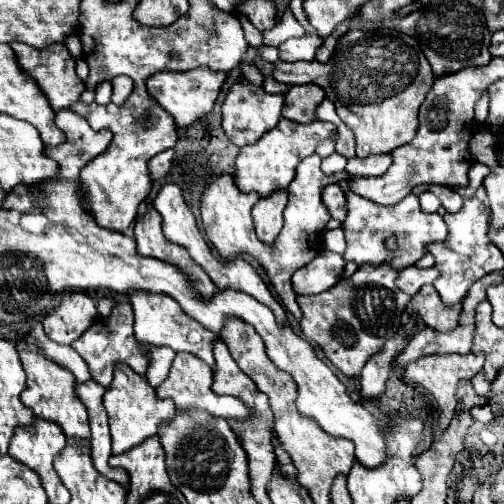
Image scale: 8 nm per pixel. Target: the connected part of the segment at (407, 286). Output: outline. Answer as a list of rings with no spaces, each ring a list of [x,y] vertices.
[[[407,266],[401,270],[401,278],[397,280],[397,286],[401,286],[401,290],[405,290],[405,294],[413,296],[419,292],[421,286],[425,284],[433,284],[437,278],[437,270],[435,268],[417,268],[417,266]]]

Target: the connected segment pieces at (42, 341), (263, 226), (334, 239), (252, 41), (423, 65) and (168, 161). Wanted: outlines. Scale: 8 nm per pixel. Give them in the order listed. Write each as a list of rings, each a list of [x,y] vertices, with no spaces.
[[[37,324],[37,326],[33,328],[33,332],[29,334],[27,340],[29,340],[29,342],[35,342],[47,358],[57,362],[57,364],[61,364],[61,366],[65,366],[67,370],[71,370],[71,372],[75,374],[77,382],[87,382],[87,380],[91,378],[85,360],[83,360],[71,346],[61,346],[61,344],[49,340],[49,338],[45,336],[41,324]]]
[[[277,190],[277,194],[269,194],[259,198],[253,206],[253,224],[257,236],[263,242],[275,242],[277,234],[283,228],[283,210],[287,206],[287,190]]]
[[[341,228],[323,232],[321,240],[323,240],[325,248],[331,250],[331,252],[337,252],[337,254],[343,254],[345,252],[345,238],[343,238],[343,230]]]
[[[237,14],[239,16],[239,22],[241,22],[241,28],[245,30],[245,38],[249,42],[249,46],[253,48],[259,48],[263,44],[263,38],[261,38],[261,32],[249,22],[249,18],[245,14]]]
[[[349,30],[337,44],[335,54],[325,64],[319,64],[317,60],[311,60],[311,62],[277,60],[273,64],[273,78],[287,86],[305,84],[305,82],[319,84],[327,92],[327,98],[335,102],[339,118],[353,130],[357,138],[357,156],[391,152],[397,146],[403,146],[409,140],[413,140],[415,130],[419,126],[419,120],[417,120],[419,106],[423,104],[429,88],[435,82],[431,66],[425,54],[421,54],[421,48],[417,46],[417,42],[397,30],[377,30],[377,32]]]
[[[165,150],[165,152],[161,152],[161,154],[157,154],[157,156],[151,158],[149,170],[151,170],[151,178],[155,182],[163,180],[163,176],[169,172],[169,168],[173,164],[173,158],[175,158],[175,152],[173,150]]]

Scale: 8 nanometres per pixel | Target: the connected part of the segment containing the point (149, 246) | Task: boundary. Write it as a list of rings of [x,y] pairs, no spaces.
[[[151,206],[147,210],[147,214],[143,214],[137,224],[135,224],[135,240],[137,240],[137,252],[141,256],[151,256],[163,262],[169,262],[173,266],[181,266],[181,270],[185,270],[185,274],[193,274],[193,278],[197,278],[197,290],[201,290],[201,294],[205,294],[205,298],[209,298],[209,294],[217,294],[217,286],[209,280],[209,276],[205,274],[205,270],[201,270],[201,266],[197,266],[193,262],[193,258],[189,258],[189,252],[173,242],[169,242],[163,232],[161,232],[161,216],[157,214],[157,210]]]

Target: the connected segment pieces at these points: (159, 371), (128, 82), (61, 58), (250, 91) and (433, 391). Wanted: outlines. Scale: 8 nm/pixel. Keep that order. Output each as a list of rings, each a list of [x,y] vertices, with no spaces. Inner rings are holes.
[[[145,344],[143,350],[147,350],[147,354],[151,358],[151,364],[149,364],[149,370],[147,370],[147,380],[155,388],[155,386],[159,386],[167,378],[171,362],[175,358],[175,352],[169,350],[169,348],[151,346],[151,344]]]
[[[120,75],[115,77],[111,81],[111,84],[111,101],[118,106],[123,105],[133,90],[132,79],[128,76]]]
[[[13,42],[11,48],[15,50],[21,68],[25,68],[25,72],[37,80],[39,88],[49,98],[49,102],[51,102],[51,106],[53,106],[55,112],[63,110],[63,108],[69,108],[73,102],[79,100],[81,92],[85,90],[85,84],[75,74],[75,58],[67,50],[67,46],[47,46],[45,50],[37,50],[37,48],[25,46],[21,42]]]
[[[237,82],[223,102],[223,130],[239,148],[255,144],[265,132],[269,132],[277,126],[284,100],[285,96],[281,94],[267,94],[262,88],[257,88],[249,82],[245,82],[245,84]]]
[[[445,354],[445,356],[425,356],[425,358],[419,358],[417,362],[411,362],[407,368],[405,368],[405,374],[403,374],[403,380],[411,380],[419,386],[425,388],[425,392],[437,402],[437,412],[439,412],[439,426],[441,428],[447,428],[447,424],[451,422],[453,414],[455,414],[455,406],[457,406],[457,400],[455,400],[455,390],[457,390],[457,384],[459,380],[469,380],[473,378],[481,368],[483,368],[483,360],[485,360],[485,354]]]

